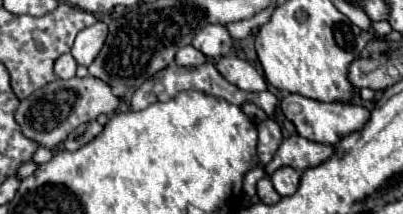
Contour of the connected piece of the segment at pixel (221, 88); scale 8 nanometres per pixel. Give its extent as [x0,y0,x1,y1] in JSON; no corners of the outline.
[132,63,276,117]

